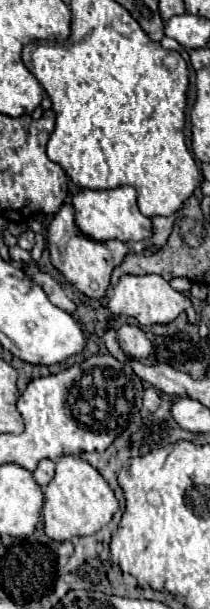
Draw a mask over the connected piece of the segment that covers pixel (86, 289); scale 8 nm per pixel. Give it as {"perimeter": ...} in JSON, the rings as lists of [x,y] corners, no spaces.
{"perimeter":[[[63,203],[63,207],[57,211],[53,223],[49,225],[49,253],[51,253],[51,263],[65,275],[65,279],[77,287],[81,293],[85,293],[91,299],[101,299],[107,293],[109,287],[109,277],[111,271],[125,259],[125,255],[129,253],[127,245],[117,241],[117,259],[115,255],[109,251],[109,247],[101,241],[93,241],[87,235],[83,235],[77,225],[75,225],[75,215],[73,215],[73,207],[69,203]]]}

